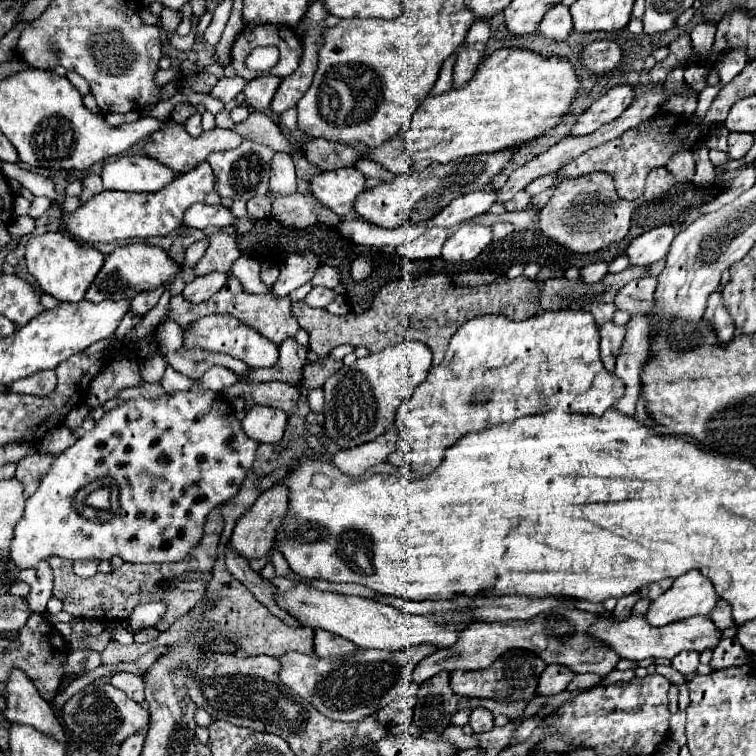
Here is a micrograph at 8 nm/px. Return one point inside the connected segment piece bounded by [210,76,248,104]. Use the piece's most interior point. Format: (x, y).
(227, 88)

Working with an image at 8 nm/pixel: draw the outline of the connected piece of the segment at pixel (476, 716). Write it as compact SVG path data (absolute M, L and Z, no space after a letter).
M474 708L470 714L470 722L468 722L474 730L474 734L482 734L482 732L490 732L494 728L494 716L490 710L486 708Z

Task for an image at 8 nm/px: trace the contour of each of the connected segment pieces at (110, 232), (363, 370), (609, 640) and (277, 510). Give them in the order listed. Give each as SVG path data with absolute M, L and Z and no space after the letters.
M200 162L194 170L178 174L170 184L166 184L158 192L130 194L130 192L102 192L90 198L86 204L78 206L74 212L62 214L64 224L68 224L68 232L74 238L80 238L86 244L92 242L120 242L128 238L150 238L150 236L166 236L174 228L178 228L184 220L184 212L192 204L222 204L220 194L214 188L214 176L208 162Z
M408 340L388 346L366 358L358 358L352 366L342 366L324 384L324 416L326 436L340 448L352 448L384 434L396 418L398 406L406 402L418 384L422 384L432 366L432 352L426 344Z
M600 614L598 620L590 626L588 634L598 638L606 646L610 646L620 658L628 660L644 660L644 658L674 658L682 650L696 650L702 652L706 648L714 648L722 632L714 626L710 618L686 618L678 622L670 622L666 626L652 626L646 622L646 614L630 614L626 618L616 618L614 614Z
M276 482L270 490L266 490L258 496L256 504L236 522L236 528L232 532L230 544L238 554L242 554L248 560L254 560L254 558L266 556L272 550L272 546L276 542L276 532L282 526L282 518L288 510L288 496L290 496L290 490L282 482Z

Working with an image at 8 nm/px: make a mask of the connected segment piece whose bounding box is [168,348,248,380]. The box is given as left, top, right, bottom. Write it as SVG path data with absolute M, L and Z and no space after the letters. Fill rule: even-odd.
M180 348L172 354L168 354L168 362L174 370L190 376L192 380L200 380L202 374L210 368L210 366L224 366L224 368L230 368L232 372L236 372L238 376L244 376L248 372L248 366L244 366L242 360L234 360L226 354L214 354L214 352L204 352L196 348L194 350L186 350Z

